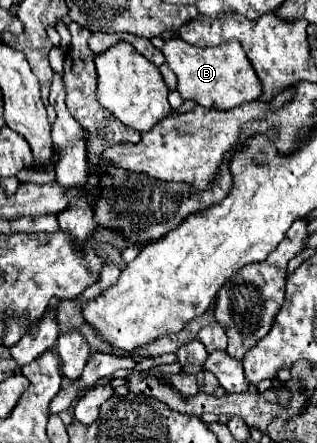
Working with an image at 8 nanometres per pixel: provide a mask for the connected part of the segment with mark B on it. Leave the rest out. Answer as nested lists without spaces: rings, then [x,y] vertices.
[[[172,37],[164,41],[162,53],[166,57],[168,67],[176,73],[178,85],[176,91],[184,99],[194,99],[198,105],[216,111],[228,111],[242,103],[254,101],[262,93],[260,79],[256,77],[254,67],[250,65],[240,41],[226,41],[216,47],[196,47],[188,45],[180,37]]]

